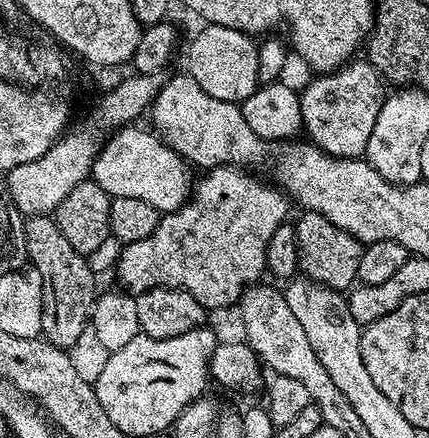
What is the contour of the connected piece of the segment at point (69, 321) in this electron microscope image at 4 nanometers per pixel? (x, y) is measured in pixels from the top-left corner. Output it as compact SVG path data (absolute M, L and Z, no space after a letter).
M32 215L23 224L25 241L27 242L27 258L30 266L43 278L43 308L41 309L41 335L47 342L64 349L78 341L89 327L91 309L95 305L97 290L95 291L95 279L97 273L89 269L87 256L77 253L69 241L65 241L65 233L55 223L51 215Z

